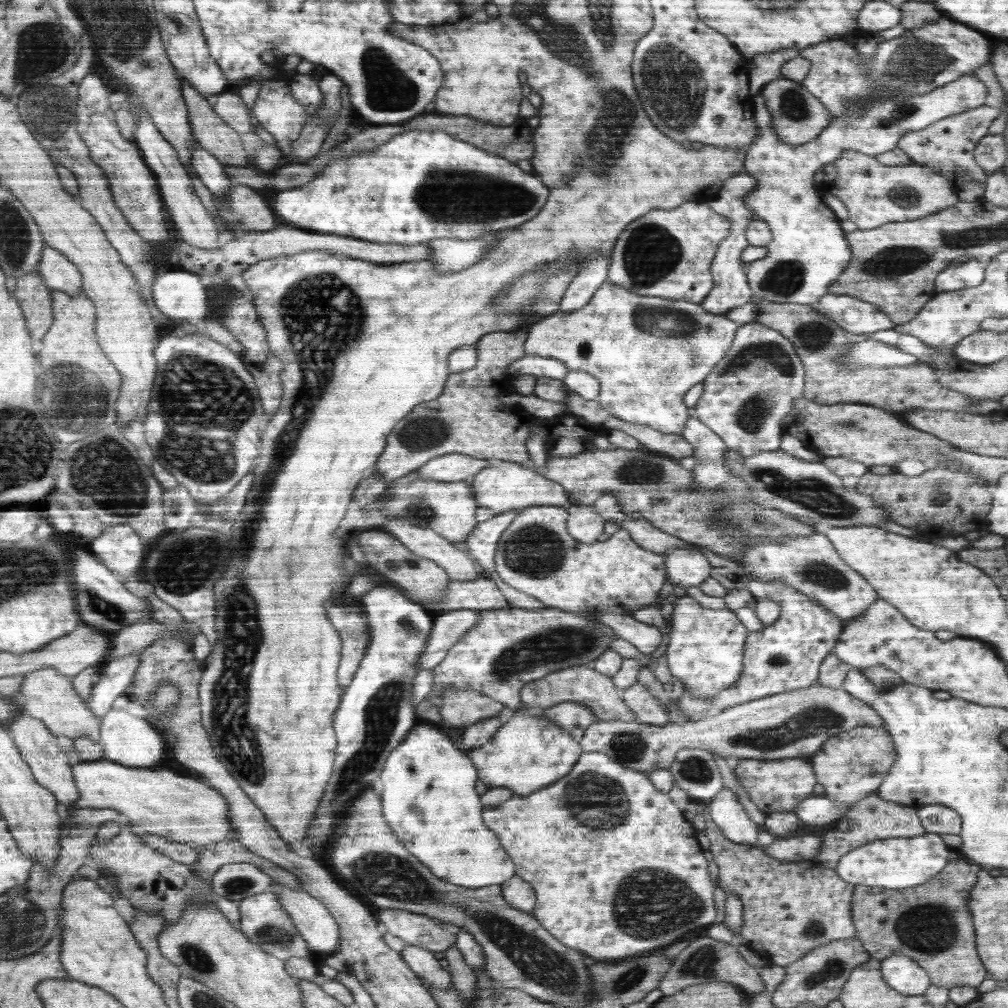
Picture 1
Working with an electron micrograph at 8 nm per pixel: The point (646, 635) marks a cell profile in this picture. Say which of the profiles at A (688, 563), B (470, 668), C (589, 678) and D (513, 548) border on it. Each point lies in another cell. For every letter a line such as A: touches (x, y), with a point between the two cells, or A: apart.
A: apart
B: touches (607, 624)
C: apart
D: touches (614, 614)

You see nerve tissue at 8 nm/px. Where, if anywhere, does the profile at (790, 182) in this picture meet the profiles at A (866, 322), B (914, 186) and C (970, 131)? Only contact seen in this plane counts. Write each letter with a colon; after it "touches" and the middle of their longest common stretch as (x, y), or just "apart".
A: touches (819, 298)
B: touches (849, 150)
C: touches (938, 119)

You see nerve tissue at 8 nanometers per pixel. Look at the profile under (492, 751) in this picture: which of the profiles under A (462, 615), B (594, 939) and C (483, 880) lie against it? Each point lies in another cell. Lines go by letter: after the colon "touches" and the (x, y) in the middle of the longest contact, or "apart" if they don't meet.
A: apart
B: touches (551, 783)
C: touches (473, 765)

